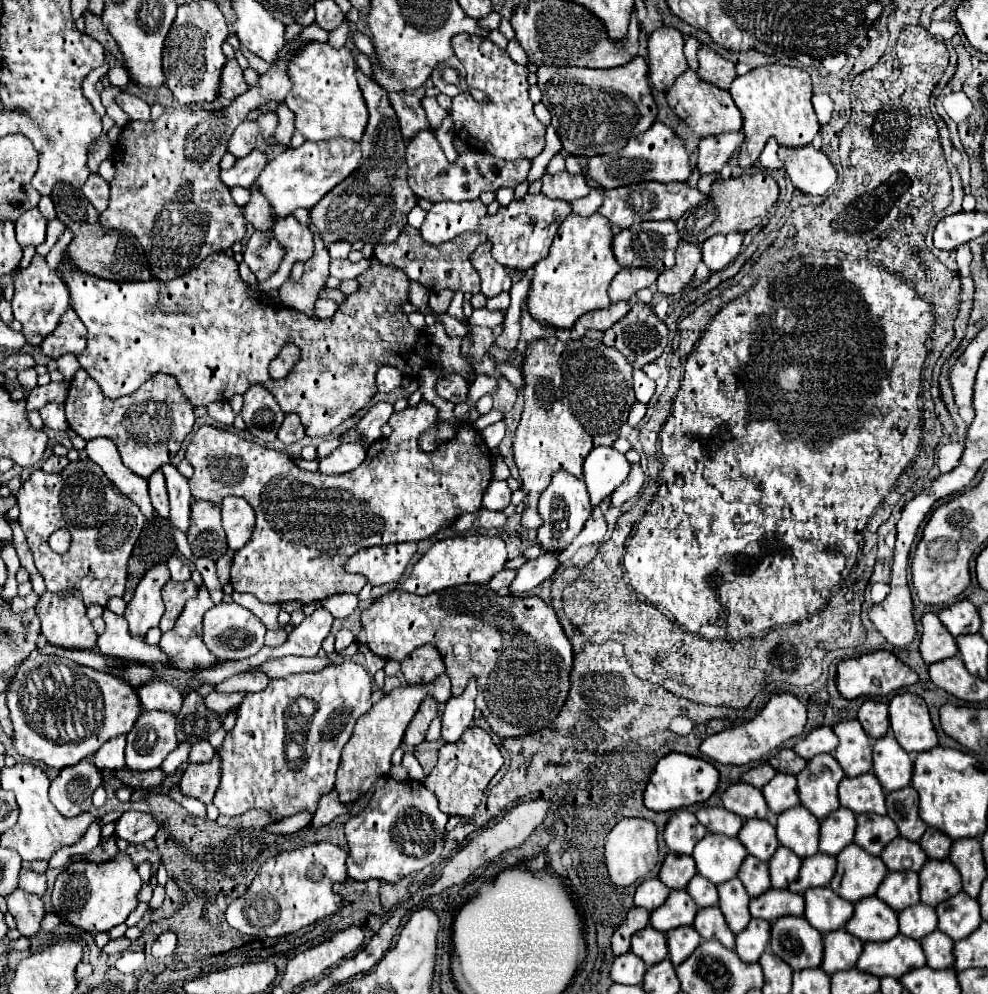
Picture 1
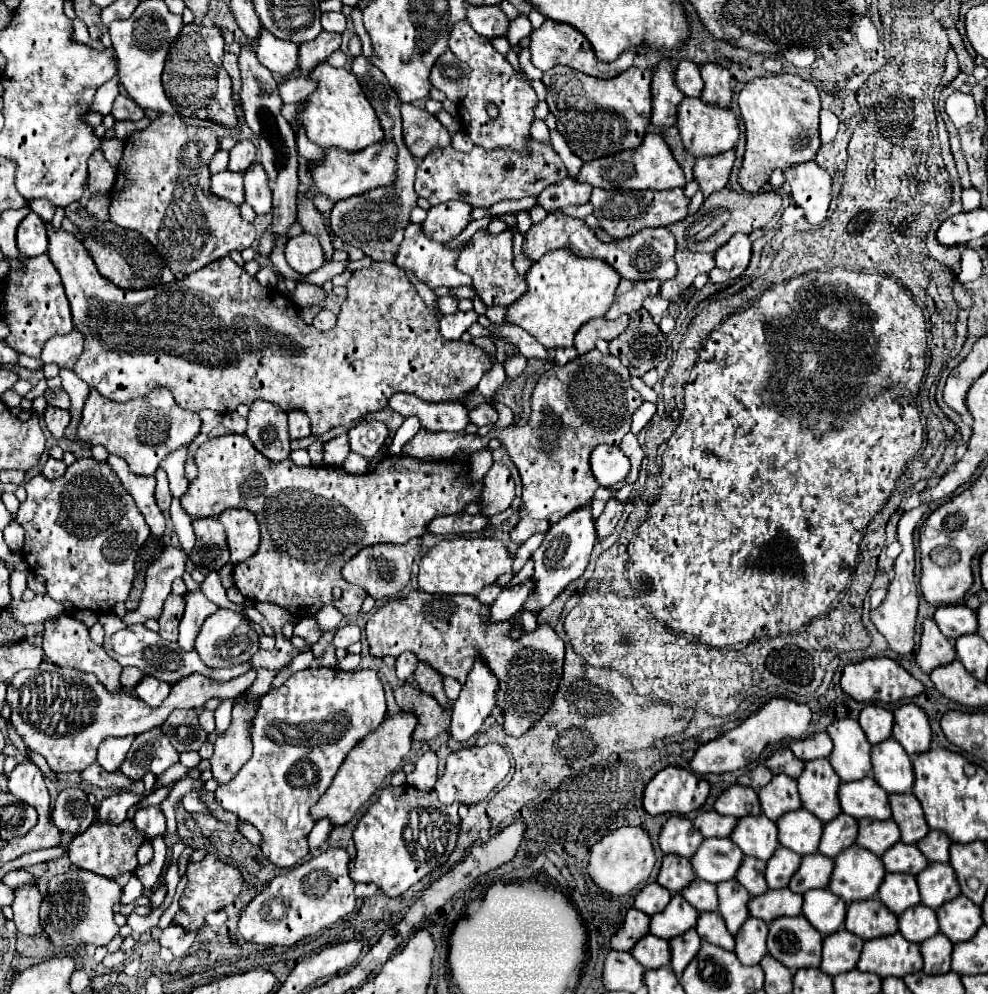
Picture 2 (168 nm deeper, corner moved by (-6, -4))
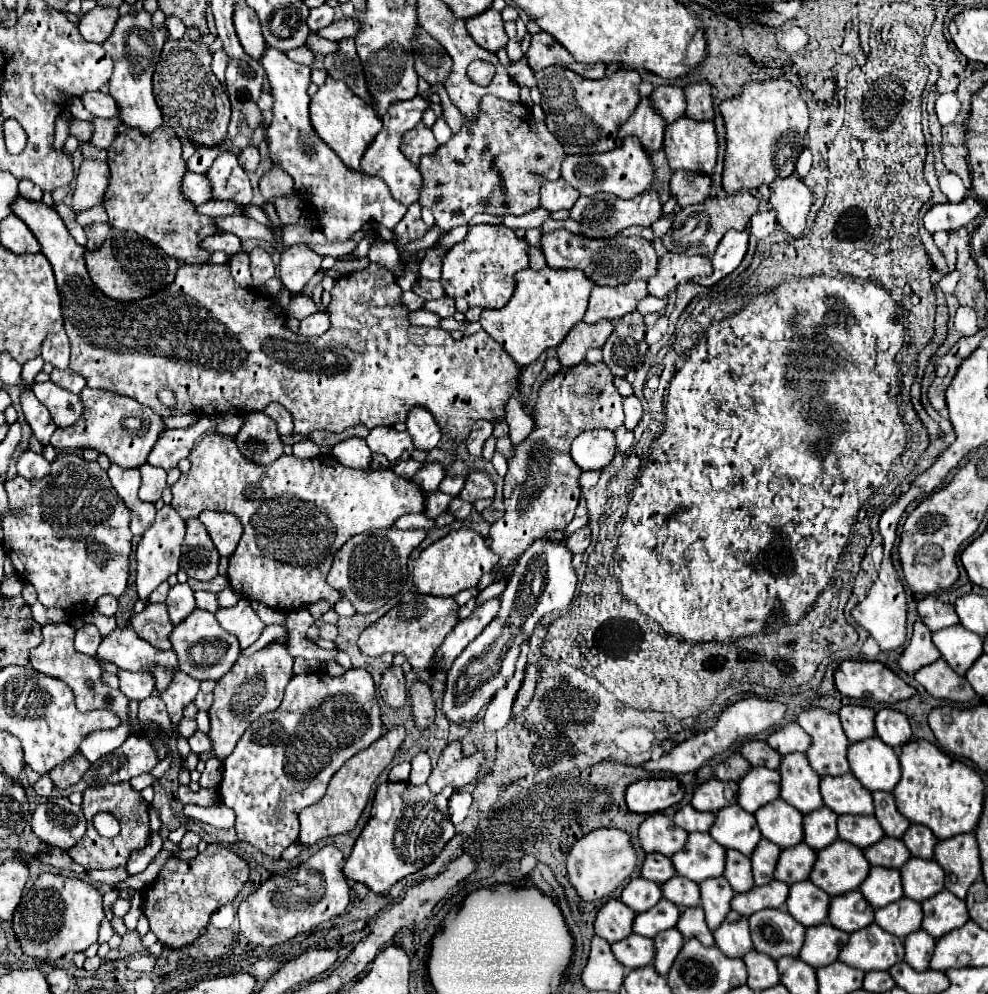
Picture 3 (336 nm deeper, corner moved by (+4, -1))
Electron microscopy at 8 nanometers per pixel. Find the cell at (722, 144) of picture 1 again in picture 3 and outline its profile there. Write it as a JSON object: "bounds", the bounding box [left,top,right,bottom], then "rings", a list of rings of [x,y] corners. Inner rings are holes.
{"bounds":[669,170,711,208],"rings":[[[677,170],[673,176],[671,176],[671,182],[669,182],[669,188],[671,188],[671,196],[677,200],[677,204],[681,208],[685,206],[691,206],[691,204],[701,204],[703,200],[709,198],[709,190],[711,190],[711,178],[699,174],[691,174],[691,172],[685,172],[685,170]]]}

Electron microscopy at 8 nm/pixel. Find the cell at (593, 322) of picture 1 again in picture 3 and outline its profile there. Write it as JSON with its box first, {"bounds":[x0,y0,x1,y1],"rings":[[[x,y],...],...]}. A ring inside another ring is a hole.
{"bounds":[557,320,613,368],"rings":[[[601,320],[595,324],[579,322],[573,332],[557,346],[557,360],[563,368],[573,368],[585,360],[585,352],[589,348],[601,348],[609,334],[613,332],[613,324],[609,320]]]}

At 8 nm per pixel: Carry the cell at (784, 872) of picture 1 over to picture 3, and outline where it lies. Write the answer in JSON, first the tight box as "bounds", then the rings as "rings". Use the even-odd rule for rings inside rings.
{"bounds":[751,838,781,886],"rings":[[[761,838],[761,844],[757,844],[757,848],[753,850],[751,856],[751,866],[753,866],[753,880],[757,886],[769,884],[773,880],[773,872],[779,860],[781,848],[765,838]]]}

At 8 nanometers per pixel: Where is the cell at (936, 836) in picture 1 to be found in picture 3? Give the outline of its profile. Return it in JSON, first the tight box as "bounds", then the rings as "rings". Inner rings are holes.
{"bounds":[901,824,937,858],"rings":[[[911,824],[901,840],[909,848],[911,856],[917,856],[917,858],[931,858],[933,848],[937,844],[937,838],[933,836],[933,832],[921,824]]]}

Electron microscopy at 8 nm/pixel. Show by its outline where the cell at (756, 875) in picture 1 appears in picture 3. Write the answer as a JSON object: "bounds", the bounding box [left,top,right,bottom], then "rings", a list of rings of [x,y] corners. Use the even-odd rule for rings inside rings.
{"bounds":[723,850,753,892],"rings":[[[737,850],[725,852],[725,872],[723,876],[731,884],[735,892],[747,892],[753,888],[753,876],[751,876],[751,860],[747,856],[741,856]]]}

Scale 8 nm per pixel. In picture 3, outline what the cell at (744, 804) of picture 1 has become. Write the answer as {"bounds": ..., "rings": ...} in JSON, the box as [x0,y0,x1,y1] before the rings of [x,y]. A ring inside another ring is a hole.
{"bounds":[691,780,737,812],"rings":[[[707,780],[703,782],[695,794],[693,794],[693,800],[691,800],[691,806],[695,810],[701,810],[701,812],[717,812],[725,806],[729,806],[729,800],[725,798],[725,788],[731,788],[733,792],[737,792],[737,784],[735,782],[721,782],[721,780]]]}

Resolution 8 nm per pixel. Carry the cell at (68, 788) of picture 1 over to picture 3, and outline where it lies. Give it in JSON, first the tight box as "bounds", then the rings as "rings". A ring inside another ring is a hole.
{"bounds":[31,796,87,852],"rings":[[[57,796],[41,802],[35,808],[31,830],[47,846],[67,852],[83,838],[87,820],[79,806],[73,806],[67,798]]]}

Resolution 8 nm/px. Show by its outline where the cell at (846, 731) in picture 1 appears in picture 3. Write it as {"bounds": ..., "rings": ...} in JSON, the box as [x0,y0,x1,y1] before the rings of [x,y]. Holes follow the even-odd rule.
{"bounds":[797,708,849,776],"rings":[[[823,708],[803,710],[797,716],[799,726],[811,736],[811,746],[807,750],[807,760],[819,776],[841,776],[849,772],[847,746],[849,740],[841,730],[837,714]]]}

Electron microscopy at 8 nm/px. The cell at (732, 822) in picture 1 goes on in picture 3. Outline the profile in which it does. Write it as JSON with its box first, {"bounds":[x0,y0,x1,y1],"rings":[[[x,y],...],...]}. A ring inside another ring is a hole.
{"bounds":[673,806,715,832],"rings":[[[683,806],[673,816],[673,822],[681,826],[685,832],[707,832],[713,820],[715,816],[711,812],[699,812],[693,806]]]}

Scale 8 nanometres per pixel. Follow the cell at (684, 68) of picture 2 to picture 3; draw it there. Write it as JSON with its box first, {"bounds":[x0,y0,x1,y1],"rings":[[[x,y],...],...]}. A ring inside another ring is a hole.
{"bounds":[651,86,685,124],"rings":[[[659,86],[651,94],[651,106],[659,116],[665,118],[667,124],[677,120],[685,112],[685,94],[679,86]]]}

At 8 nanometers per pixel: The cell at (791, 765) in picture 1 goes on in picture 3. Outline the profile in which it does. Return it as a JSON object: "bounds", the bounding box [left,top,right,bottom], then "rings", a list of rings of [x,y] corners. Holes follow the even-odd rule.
{"bounds":[741,740,781,770],"rings":[[[753,740],[753,742],[743,744],[741,756],[751,766],[765,766],[765,768],[771,768],[771,770],[777,770],[777,766],[781,762],[781,756],[773,748],[769,748],[767,742],[761,742],[761,740]]]}

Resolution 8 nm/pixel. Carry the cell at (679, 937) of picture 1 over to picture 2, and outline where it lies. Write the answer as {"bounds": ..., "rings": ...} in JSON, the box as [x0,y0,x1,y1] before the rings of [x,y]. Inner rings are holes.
{"bounds":[669,929,701,977],"rings":[[[689,929],[687,933],[669,939],[669,945],[671,945],[671,967],[679,977],[683,969],[691,963],[691,959],[697,955],[701,947],[701,939],[695,929]]]}

